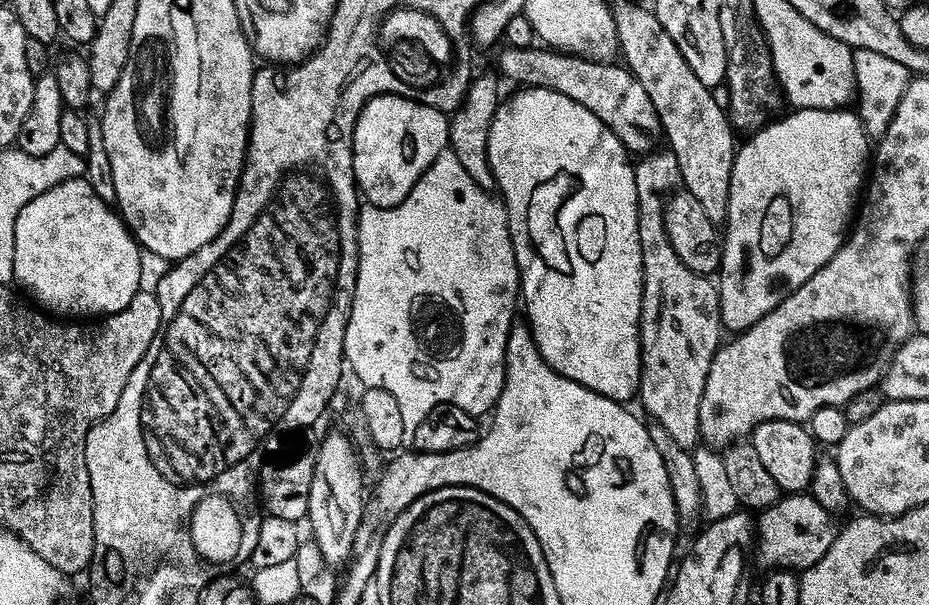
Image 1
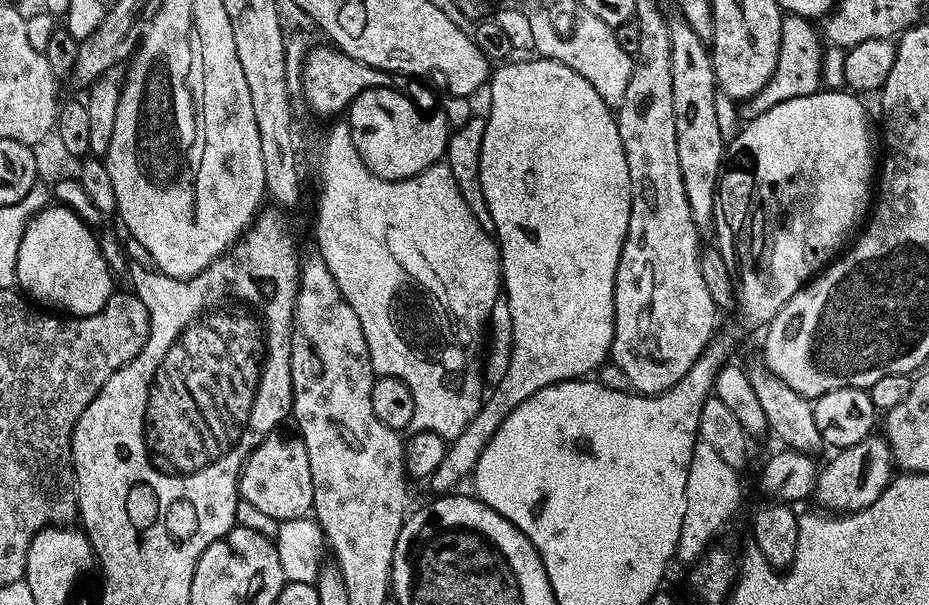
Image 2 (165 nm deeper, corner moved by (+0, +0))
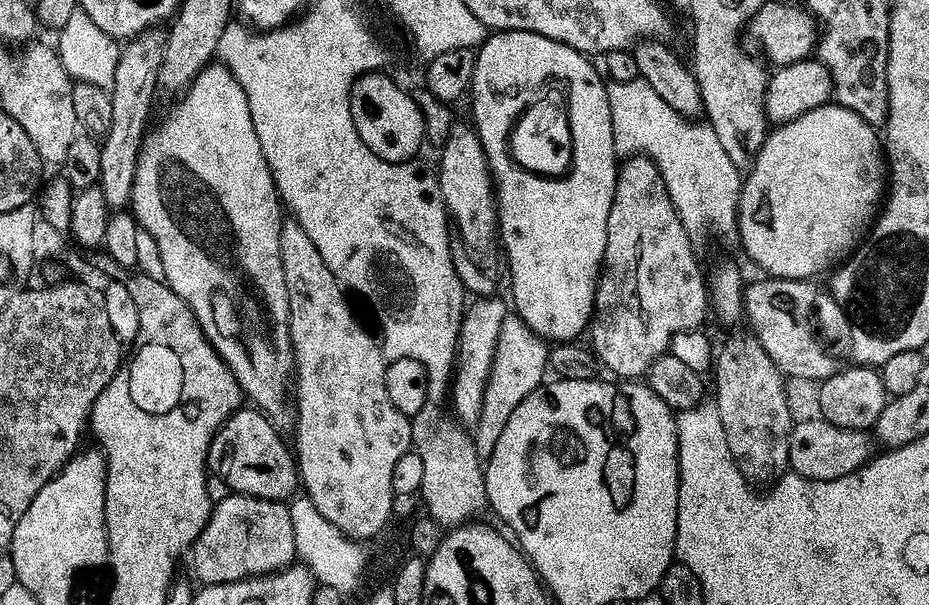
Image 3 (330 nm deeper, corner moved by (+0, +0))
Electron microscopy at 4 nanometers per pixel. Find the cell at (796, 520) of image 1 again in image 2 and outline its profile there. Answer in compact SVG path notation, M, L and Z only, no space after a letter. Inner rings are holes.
M883 435L867 436L862 442L854 446L839 449L828 460L828 465L821 467L816 474L816 491L814 500L824 510L831 510L836 514L866 510L886 490L886 486L894 479L894 461L892 451L888 449L888 441Z

